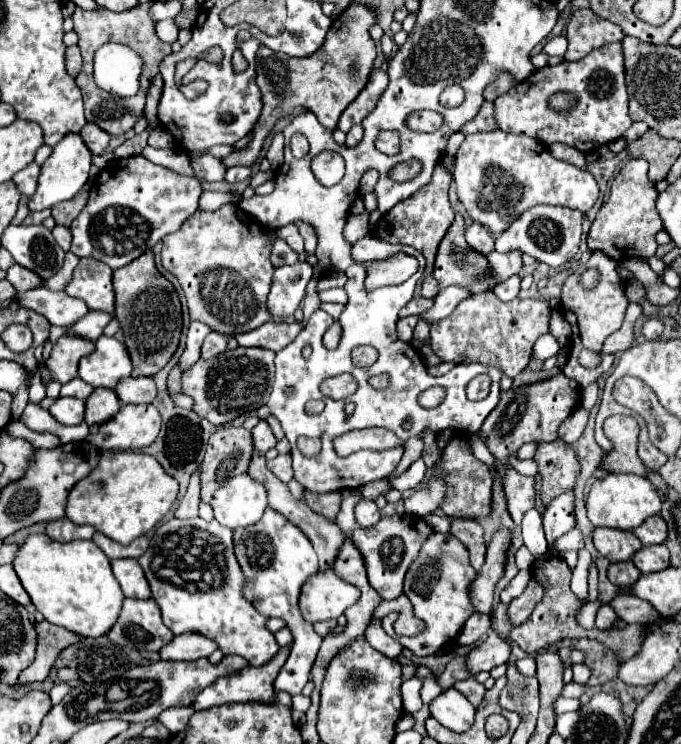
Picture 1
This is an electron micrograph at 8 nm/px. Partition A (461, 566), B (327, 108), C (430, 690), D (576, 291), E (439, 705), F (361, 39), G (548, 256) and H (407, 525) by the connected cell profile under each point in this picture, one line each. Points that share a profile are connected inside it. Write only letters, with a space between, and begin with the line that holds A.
A
B F
C
D
E
G
H

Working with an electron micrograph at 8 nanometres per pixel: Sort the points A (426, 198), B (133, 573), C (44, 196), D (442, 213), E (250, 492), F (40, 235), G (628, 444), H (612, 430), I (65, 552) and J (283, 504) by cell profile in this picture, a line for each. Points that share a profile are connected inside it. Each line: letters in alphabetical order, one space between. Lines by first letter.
A D
B
C
E
F
G H
I
J

